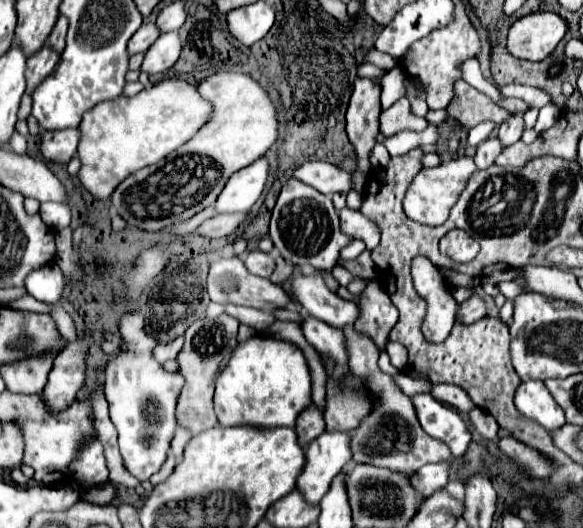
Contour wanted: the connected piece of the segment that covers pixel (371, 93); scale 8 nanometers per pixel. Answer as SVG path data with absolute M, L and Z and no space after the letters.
M357 79L347 107L347 135L357 153L357 171L369 171L369 157L377 137L377 115L381 113L381 85Z

